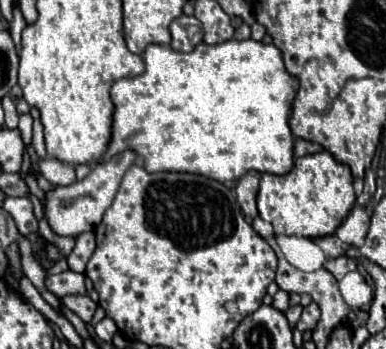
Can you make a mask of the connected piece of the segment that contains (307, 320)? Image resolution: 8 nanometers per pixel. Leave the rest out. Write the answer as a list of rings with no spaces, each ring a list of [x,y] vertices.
[[[311,303],[311,305],[307,305],[307,307],[303,309],[303,315],[301,315],[299,323],[297,323],[297,329],[299,329],[301,333],[303,333],[303,331],[313,331],[315,325],[317,325],[317,321],[319,321],[319,307],[317,307],[315,303]]]

